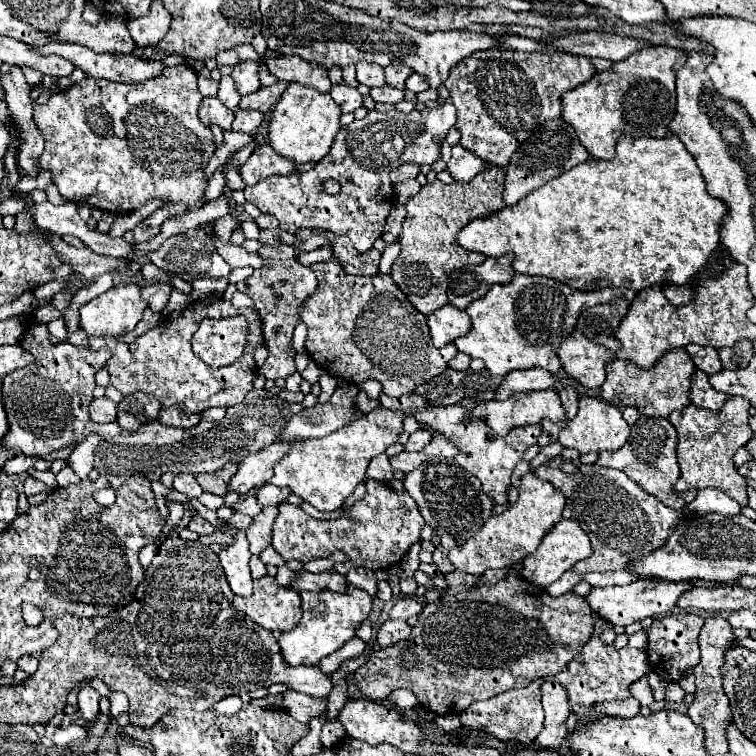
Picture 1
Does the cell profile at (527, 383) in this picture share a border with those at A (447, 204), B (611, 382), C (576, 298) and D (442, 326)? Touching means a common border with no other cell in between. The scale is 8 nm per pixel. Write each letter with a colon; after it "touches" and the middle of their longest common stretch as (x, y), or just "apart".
A: apart
B: apart
C: touches (532, 367)
D: apart

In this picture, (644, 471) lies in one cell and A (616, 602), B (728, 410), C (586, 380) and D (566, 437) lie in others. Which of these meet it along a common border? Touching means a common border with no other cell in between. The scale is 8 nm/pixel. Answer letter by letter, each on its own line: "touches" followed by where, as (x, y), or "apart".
A: apart
B: touches (676, 454)
C: apart
D: touches (621, 446)

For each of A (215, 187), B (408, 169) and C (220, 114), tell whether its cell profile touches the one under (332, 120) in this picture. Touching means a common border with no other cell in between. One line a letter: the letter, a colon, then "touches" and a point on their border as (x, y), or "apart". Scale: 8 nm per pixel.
A: apart
B: apart
C: apart

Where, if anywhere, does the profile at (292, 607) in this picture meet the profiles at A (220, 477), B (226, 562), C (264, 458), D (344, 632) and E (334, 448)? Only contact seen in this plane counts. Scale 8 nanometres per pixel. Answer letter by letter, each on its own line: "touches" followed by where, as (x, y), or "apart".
A: apart
B: touches (250, 593)
C: apart
D: touches (300, 615)
E: apart

